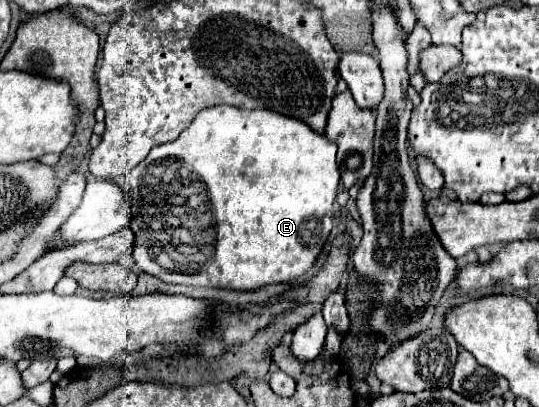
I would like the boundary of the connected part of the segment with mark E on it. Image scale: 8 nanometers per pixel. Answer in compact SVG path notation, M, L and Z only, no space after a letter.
M211 106L203 108L191 126L179 134L173 142L167 142L163 146L155 146L149 156L137 164L127 174L127 192L131 200L131 220L129 226L133 228L137 240L135 240L135 252L133 258L137 266L161 278L163 282L171 284L193 284L193 286L205 286L205 288L231 288L231 290L253 290L265 284L273 282L289 282L297 276L305 274L319 256L331 228L333 228L333 202L337 196L339 186L339 166L335 162L337 144L333 140L327 140L325 134L313 132L307 124L301 120L295 120L291 116L283 116L279 112L271 110L245 110L235 106Z

